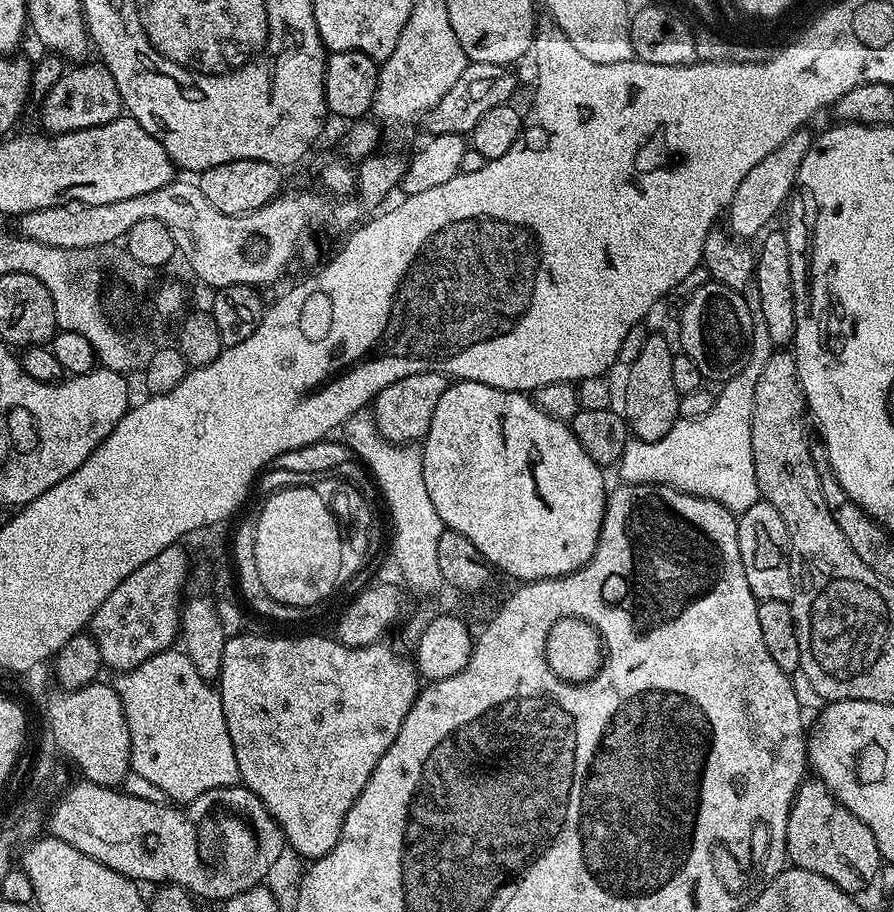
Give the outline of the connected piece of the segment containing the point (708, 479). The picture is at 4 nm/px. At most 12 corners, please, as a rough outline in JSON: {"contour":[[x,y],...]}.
{"contour":[[752,358],[712,409],[654,442],[629,439],[625,484],[665,484],[733,514],[761,499],[752,453]]}

